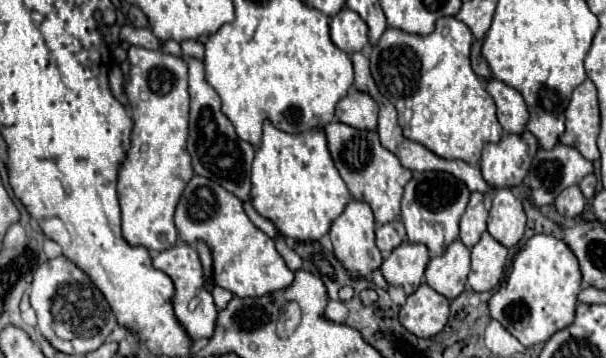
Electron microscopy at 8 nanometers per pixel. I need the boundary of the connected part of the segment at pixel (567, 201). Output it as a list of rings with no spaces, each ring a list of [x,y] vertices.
[[[569,186],[569,188],[565,188],[565,190],[557,196],[557,200],[555,200],[555,208],[557,208],[557,212],[559,212],[561,216],[565,216],[565,218],[575,218],[575,216],[579,216],[579,214],[583,212],[583,208],[585,208],[585,196],[581,194],[579,186]]]

